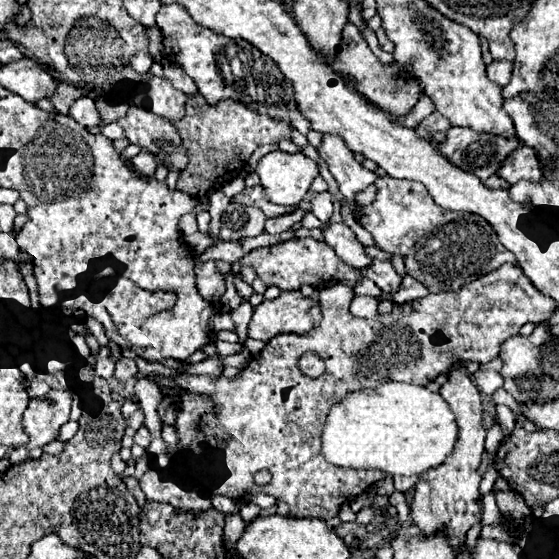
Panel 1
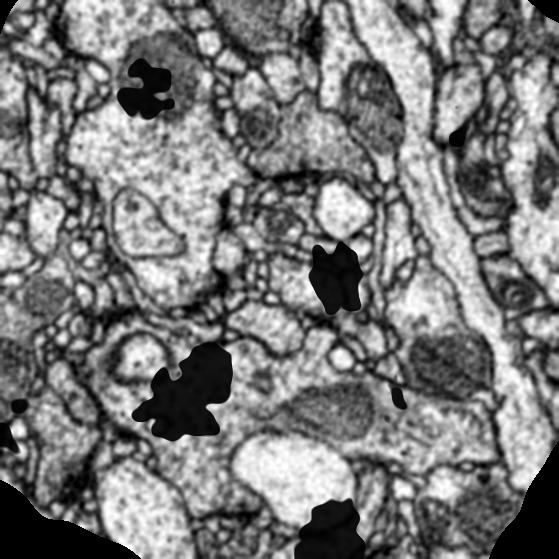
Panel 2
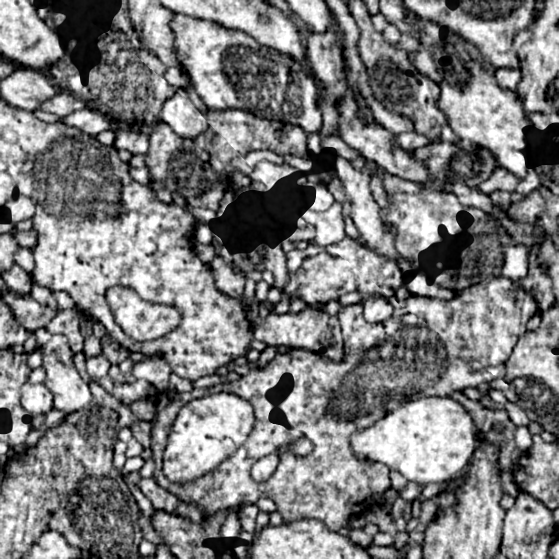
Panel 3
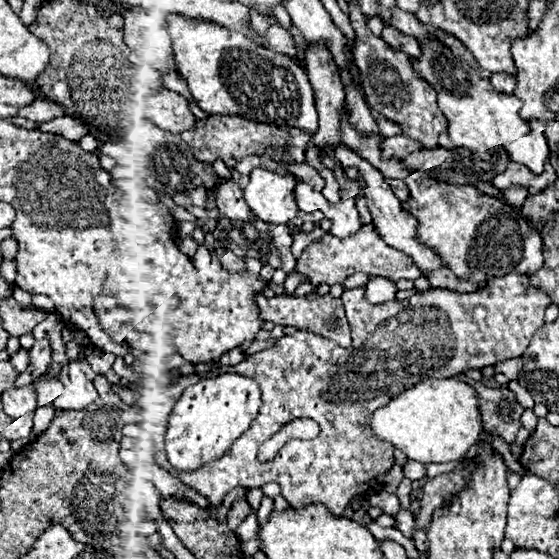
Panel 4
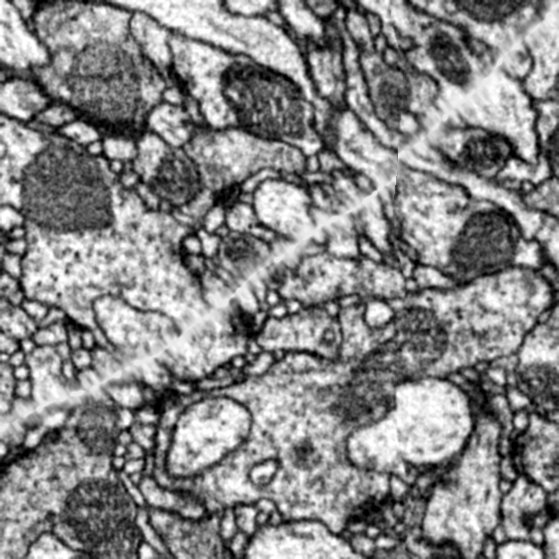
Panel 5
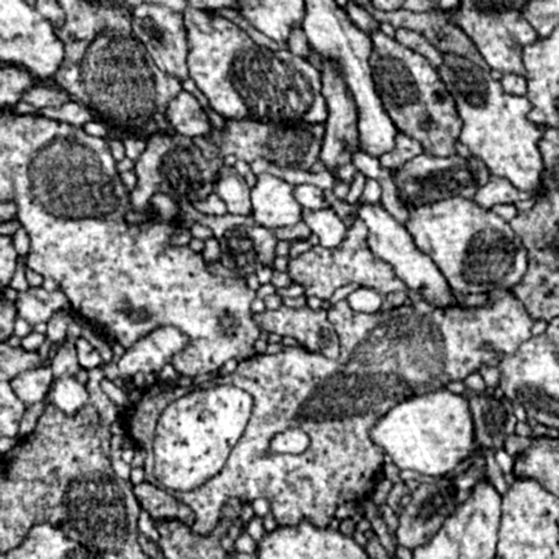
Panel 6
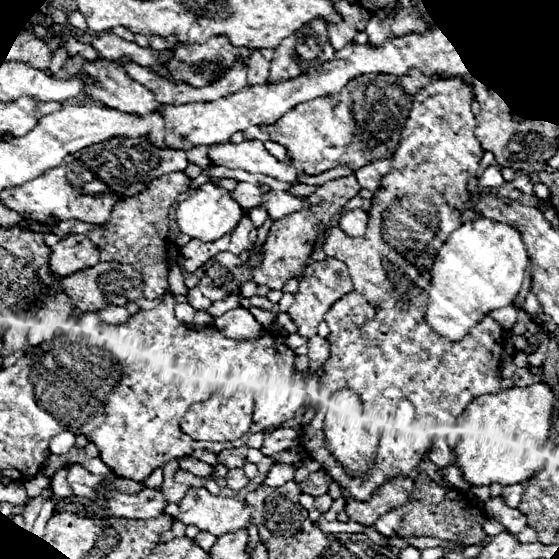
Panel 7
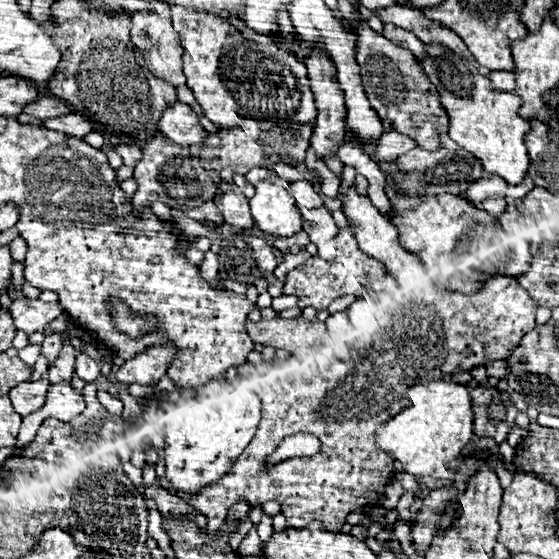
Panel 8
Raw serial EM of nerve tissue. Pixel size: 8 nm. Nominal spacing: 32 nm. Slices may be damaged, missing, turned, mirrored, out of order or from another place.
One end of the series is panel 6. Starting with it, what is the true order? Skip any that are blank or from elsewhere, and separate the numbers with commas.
6, 8, 4, 3, 5, 7, 2, 1

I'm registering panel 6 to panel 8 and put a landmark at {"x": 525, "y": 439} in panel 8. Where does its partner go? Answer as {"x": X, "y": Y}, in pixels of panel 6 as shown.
{"x": 522, "y": 449}

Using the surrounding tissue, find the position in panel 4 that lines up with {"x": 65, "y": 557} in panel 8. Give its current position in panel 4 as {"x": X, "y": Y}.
{"x": 64, "y": 554}

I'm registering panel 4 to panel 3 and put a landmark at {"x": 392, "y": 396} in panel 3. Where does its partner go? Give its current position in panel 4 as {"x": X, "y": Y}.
{"x": 397, "y": 379}

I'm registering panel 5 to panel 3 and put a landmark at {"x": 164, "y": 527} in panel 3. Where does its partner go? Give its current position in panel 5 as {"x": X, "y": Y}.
{"x": 164, "y": 529}

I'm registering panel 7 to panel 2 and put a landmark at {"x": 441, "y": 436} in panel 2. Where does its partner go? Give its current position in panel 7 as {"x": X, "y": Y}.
{"x": 444, "y": 132}

